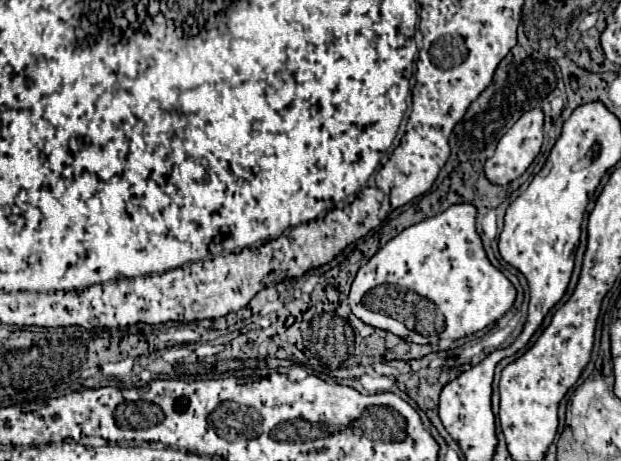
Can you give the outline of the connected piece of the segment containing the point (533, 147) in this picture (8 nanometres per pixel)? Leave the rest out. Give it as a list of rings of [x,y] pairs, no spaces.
[[[531,109],[521,115],[521,119],[499,139],[497,151],[491,159],[485,163],[485,173],[491,183],[497,185],[507,185],[509,181],[517,179],[519,175],[525,173],[525,169],[533,163],[533,159],[539,155],[541,143],[543,143],[543,109]]]

